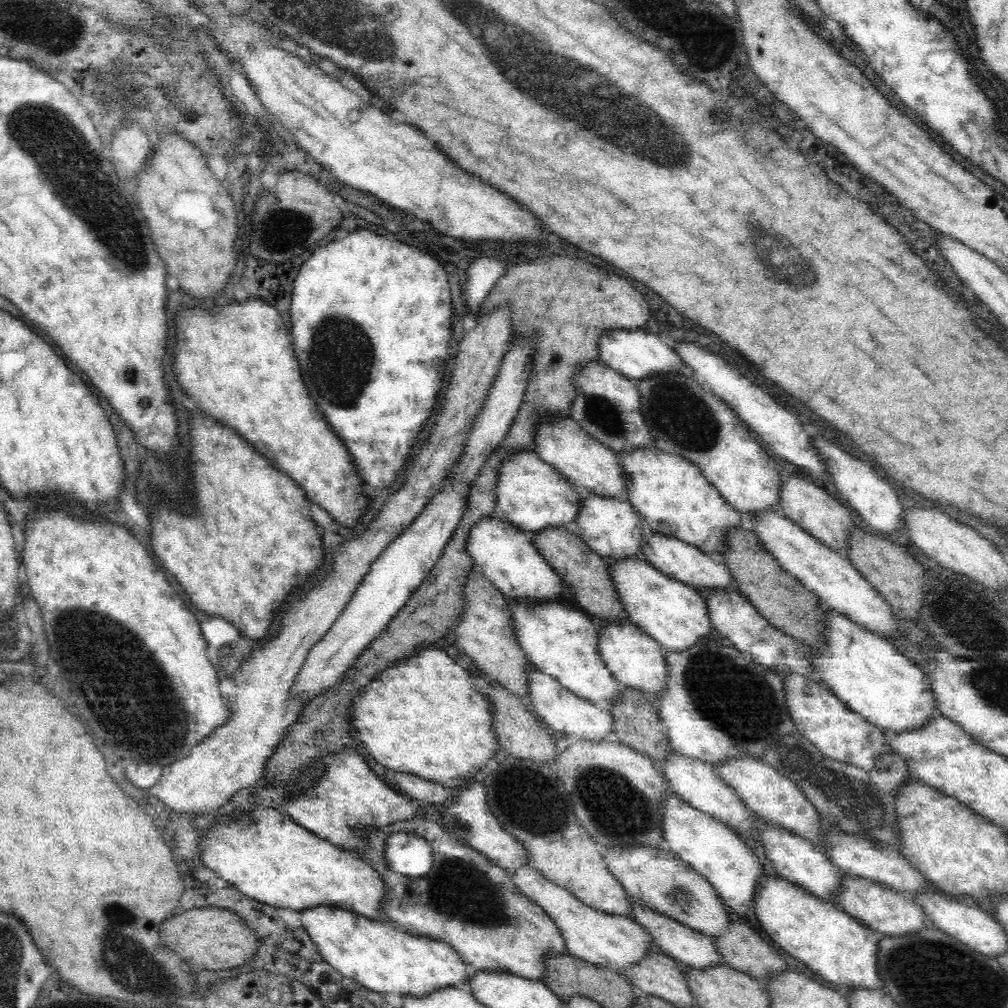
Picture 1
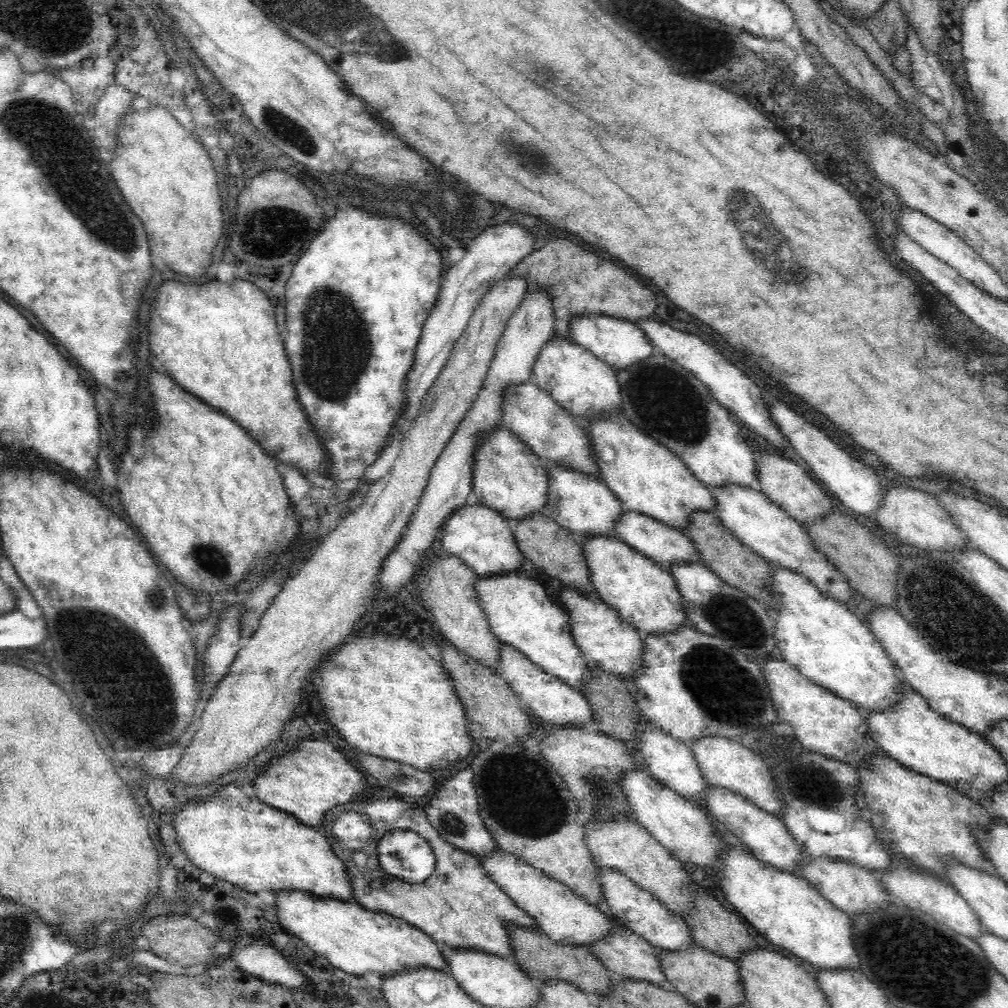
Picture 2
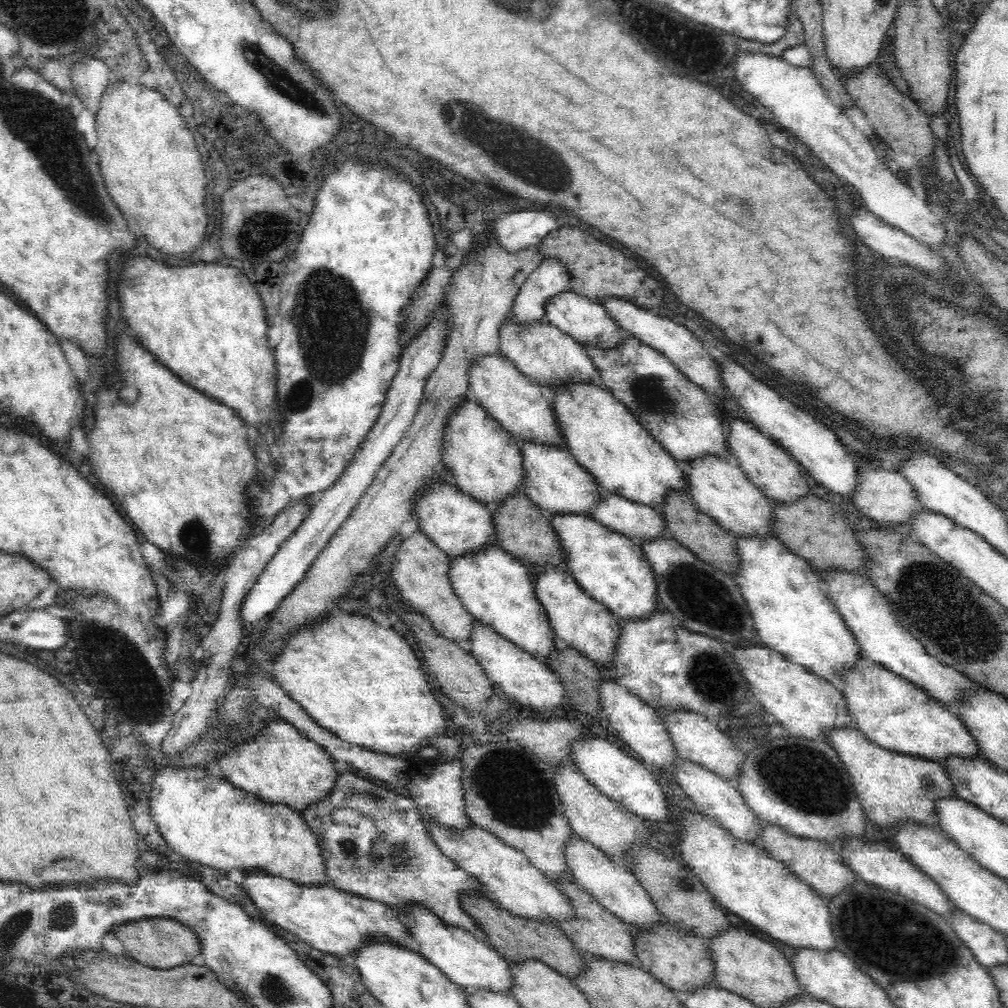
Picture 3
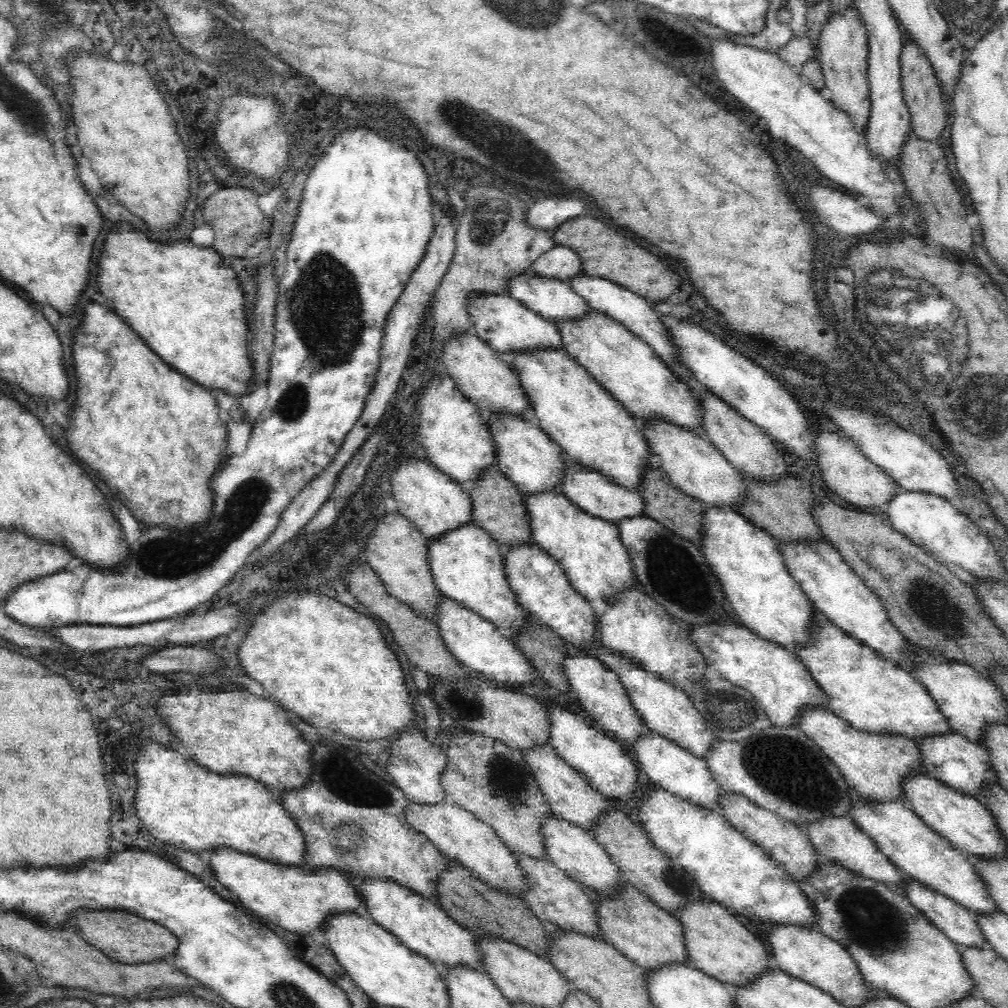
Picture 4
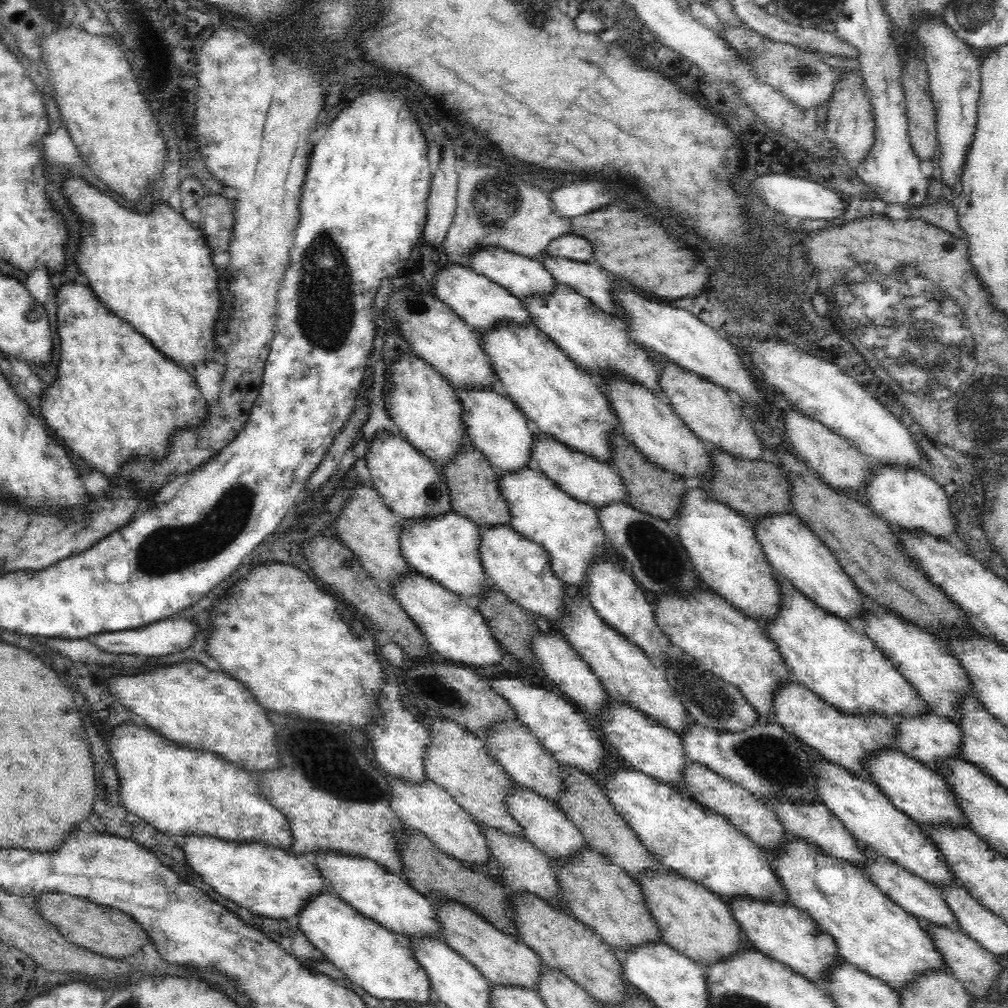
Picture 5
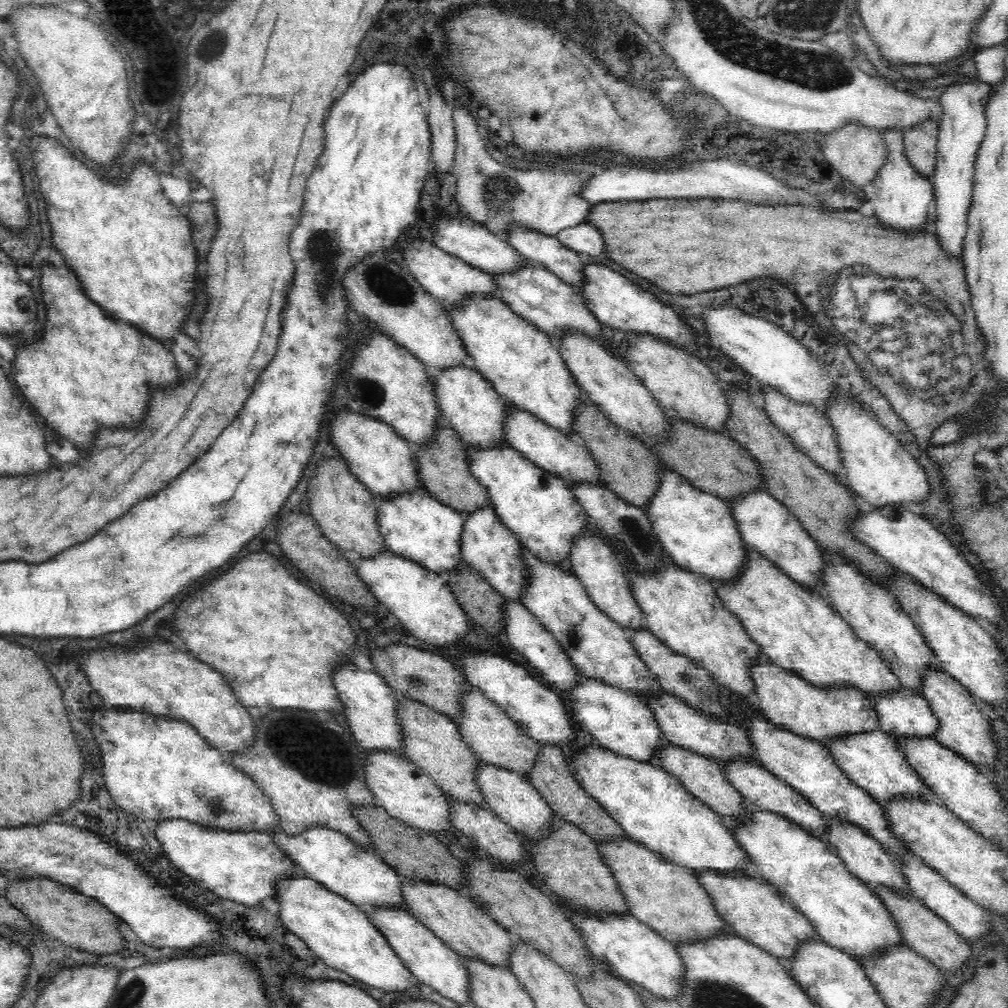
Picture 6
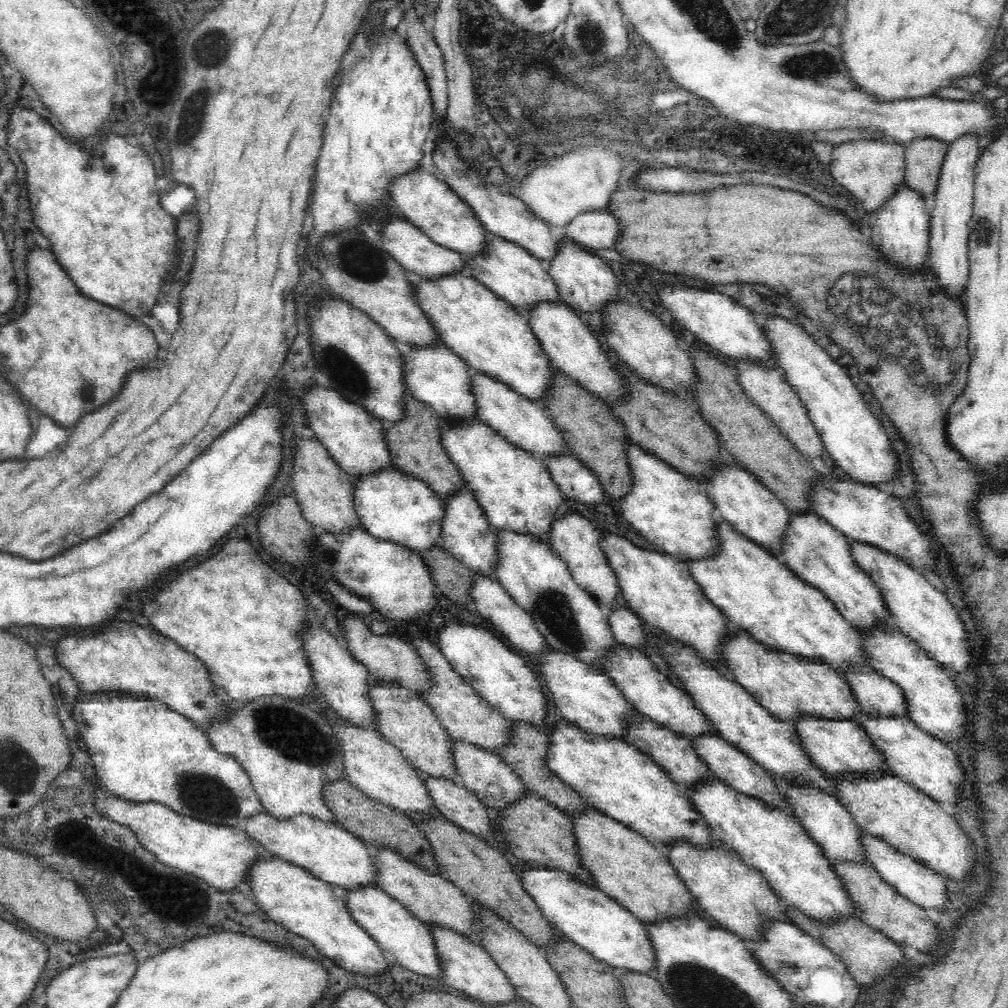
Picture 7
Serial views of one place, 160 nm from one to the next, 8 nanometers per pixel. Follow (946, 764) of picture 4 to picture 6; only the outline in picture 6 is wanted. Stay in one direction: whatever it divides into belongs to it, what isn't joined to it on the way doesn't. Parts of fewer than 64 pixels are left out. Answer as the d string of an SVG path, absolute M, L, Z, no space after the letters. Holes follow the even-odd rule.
M910 689L879 694L872 698L878 713L879 728L888 736L904 738L935 738L939 720L935 719L930 705L923 698L914 695Z

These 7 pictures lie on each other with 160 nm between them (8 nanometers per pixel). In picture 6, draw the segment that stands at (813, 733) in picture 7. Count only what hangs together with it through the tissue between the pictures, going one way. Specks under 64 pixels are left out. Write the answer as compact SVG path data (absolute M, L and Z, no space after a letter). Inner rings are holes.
M884 731L855 733L847 737L838 737L823 744L835 760L839 771L856 787L863 788L881 805L894 801L896 797L920 797L922 801L940 803L939 798L926 787L916 775L914 769L906 762L906 757L899 750L894 738Z

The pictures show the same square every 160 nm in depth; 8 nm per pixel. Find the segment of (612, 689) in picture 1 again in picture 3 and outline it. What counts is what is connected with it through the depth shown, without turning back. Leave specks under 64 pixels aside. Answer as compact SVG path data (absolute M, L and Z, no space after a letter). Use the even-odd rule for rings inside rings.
M484 545L474 553L451 558L447 574L455 595L476 622L492 627L494 632L543 663L546 657L555 652L558 646L555 632L546 611L535 598L528 568L514 555L502 550L500 546Z

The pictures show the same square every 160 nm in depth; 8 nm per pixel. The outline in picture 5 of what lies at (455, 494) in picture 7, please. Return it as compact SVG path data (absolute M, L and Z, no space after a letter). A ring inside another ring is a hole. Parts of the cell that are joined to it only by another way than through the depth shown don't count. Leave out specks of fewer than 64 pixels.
M511 525L480 528L479 560L491 579L491 585L524 610L550 622L563 615L566 587L551 570L549 555L539 544L519 535Z

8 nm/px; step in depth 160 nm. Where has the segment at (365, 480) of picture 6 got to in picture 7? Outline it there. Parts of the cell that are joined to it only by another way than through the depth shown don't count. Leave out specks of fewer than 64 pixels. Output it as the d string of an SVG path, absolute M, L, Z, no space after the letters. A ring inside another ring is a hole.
M316 386L306 390L302 408L306 412L306 420L310 422L310 430L314 430L330 457L352 478L366 477L367 474L378 473L380 469L396 468L383 439L382 422L359 404L346 402L336 390Z

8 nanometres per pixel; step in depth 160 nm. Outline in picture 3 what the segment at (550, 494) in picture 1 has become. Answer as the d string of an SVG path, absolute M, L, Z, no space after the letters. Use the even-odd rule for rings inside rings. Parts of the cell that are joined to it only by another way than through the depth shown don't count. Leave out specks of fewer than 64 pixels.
M476 400L460 402L447 418L447 427L443 430L442 445L443 466L451 472L457 483L457 488L474 497L477 501L485 503L491 509L505 501L513 493L523 493L523 451L515 437L503 429Z

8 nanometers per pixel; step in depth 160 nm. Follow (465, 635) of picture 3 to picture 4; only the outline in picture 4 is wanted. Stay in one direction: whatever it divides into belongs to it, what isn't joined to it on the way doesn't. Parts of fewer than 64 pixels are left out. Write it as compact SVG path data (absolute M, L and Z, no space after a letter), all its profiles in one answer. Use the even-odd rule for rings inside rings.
M398 513L386 514L376 522L376 530L368 538L364 558L368 558L368 564L394 598L407 604L420 617L434 620L435 609L439 606L442 594L434 584L427 562L428 542L410 520Z

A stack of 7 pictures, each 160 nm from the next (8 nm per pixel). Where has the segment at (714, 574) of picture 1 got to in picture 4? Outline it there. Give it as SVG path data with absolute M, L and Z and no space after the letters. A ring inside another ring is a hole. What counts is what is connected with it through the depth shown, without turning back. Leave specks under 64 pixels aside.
M567 463L563 470L563 483L559 486L559 490L585 513L593 517L601 517L602 520L610 523L621 521L625 517L646 516L645 504L638 491L622 488L621 485L614 484L610 477L593 469L571 466Z

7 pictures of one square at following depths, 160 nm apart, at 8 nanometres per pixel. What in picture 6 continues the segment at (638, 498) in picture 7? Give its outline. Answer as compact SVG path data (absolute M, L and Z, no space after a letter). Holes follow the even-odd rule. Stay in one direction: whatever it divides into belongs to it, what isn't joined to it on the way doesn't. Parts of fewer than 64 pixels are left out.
M666 467L659 469L659 487L643 509L647 513L647 518L651 520L651 528L656 538L662 543L665 552L671 556L672 563L682 569L706 576L712 582L726 582L734 580L743 568L748 548L738 532L729 505L722 499L687 483L678 473Z

